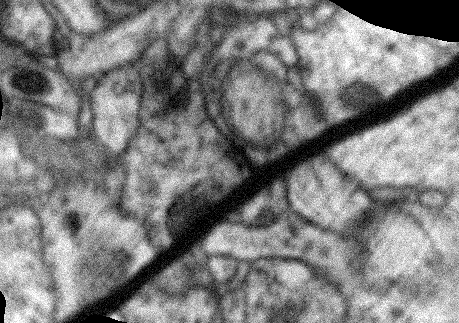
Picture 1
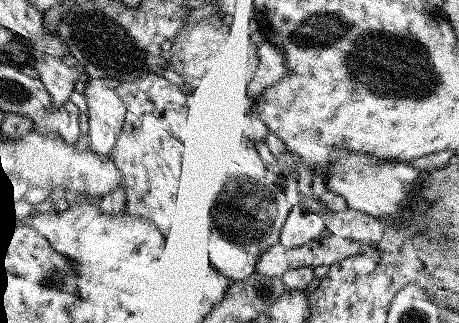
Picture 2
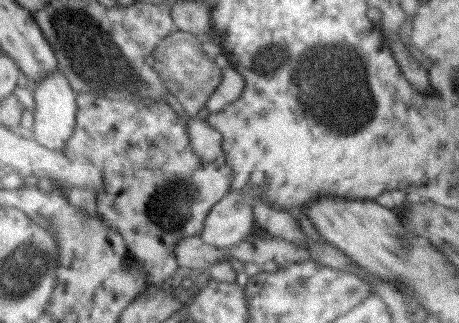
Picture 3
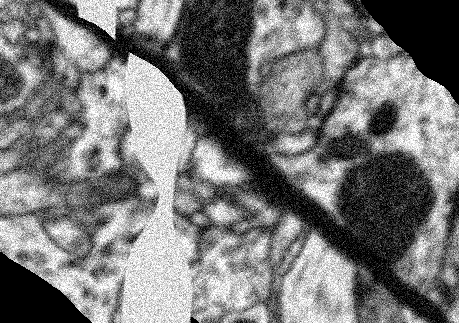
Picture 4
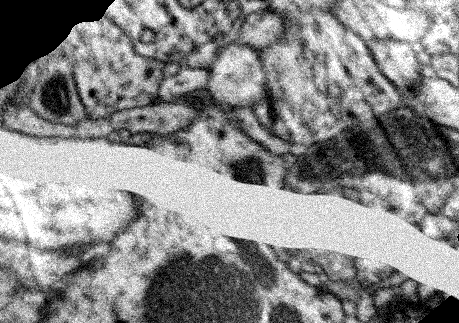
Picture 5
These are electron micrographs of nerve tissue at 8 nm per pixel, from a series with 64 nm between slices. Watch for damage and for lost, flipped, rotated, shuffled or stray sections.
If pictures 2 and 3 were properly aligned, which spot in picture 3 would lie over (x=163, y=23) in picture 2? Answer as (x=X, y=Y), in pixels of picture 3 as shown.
(x=140, y=36)

